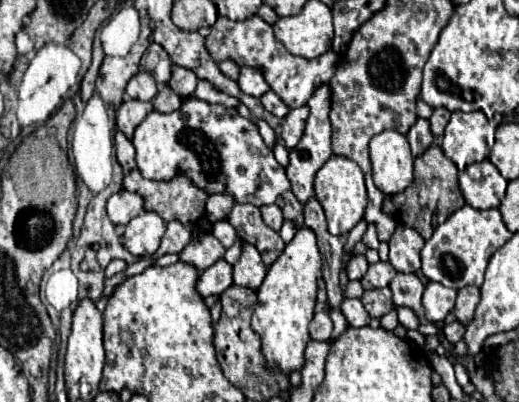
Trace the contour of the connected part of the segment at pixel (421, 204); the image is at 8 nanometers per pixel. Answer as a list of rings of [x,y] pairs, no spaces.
[[[432,143],[416,161],[414,161],[414,181],[412,185],[390,197],[396,207],[396,219],[408,227],[414,227],[424,239],[430,239],[434,229],[442,225],[454,211],[464,207],[464,197],[458,189],[458,169],[442,153],[438,143]]]

